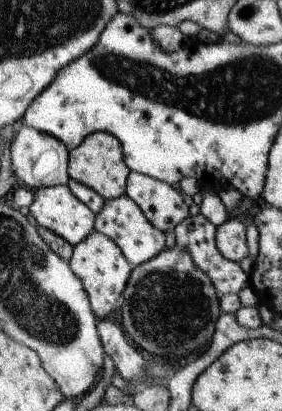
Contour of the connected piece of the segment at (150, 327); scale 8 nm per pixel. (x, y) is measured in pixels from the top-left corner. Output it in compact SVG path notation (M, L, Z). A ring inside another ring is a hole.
M174 244L173 247L164 248L159 251L155 256L142 262L139 266L133 266L131 272L128 276L128 281L126 281L124 289L122 290L120 297L120 323L122 330L125 335L127 335L134 343L136 343L136 348L138 350L144 349L158 361L168 362L168 363L178 363L182 364L184 361L192 358L194 355L199 355L208 347L211 335L215 330L215 323L221 313L219 308L219 297L208 276L192 261L190 254L184 248L178 247Z

